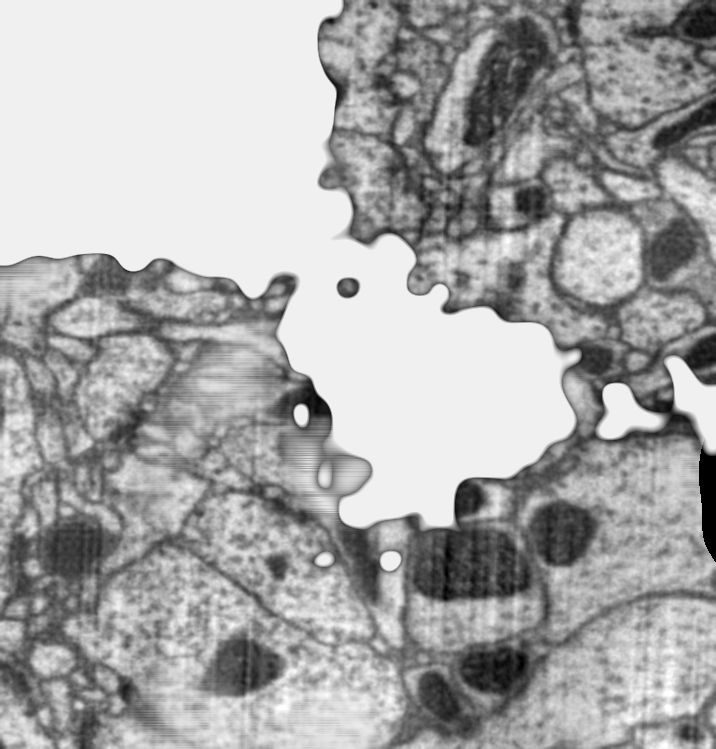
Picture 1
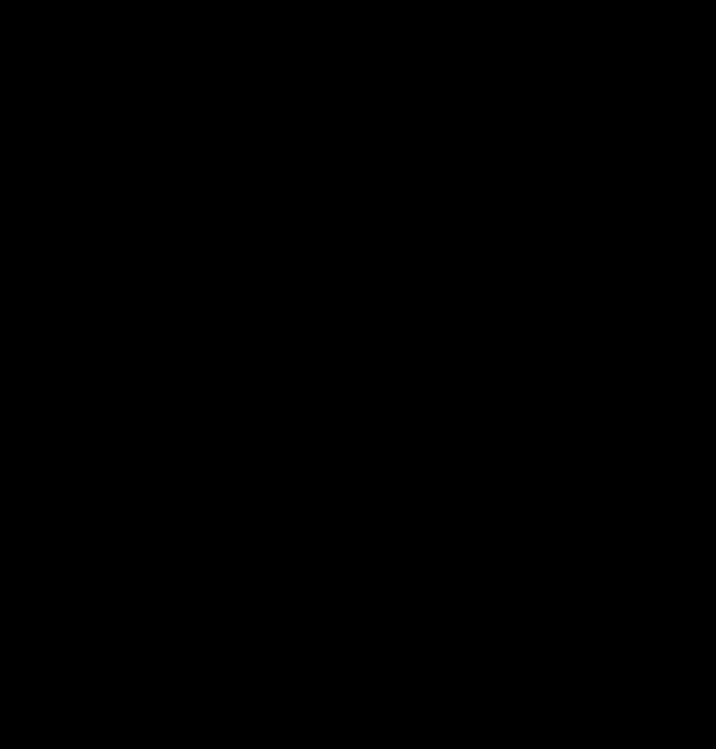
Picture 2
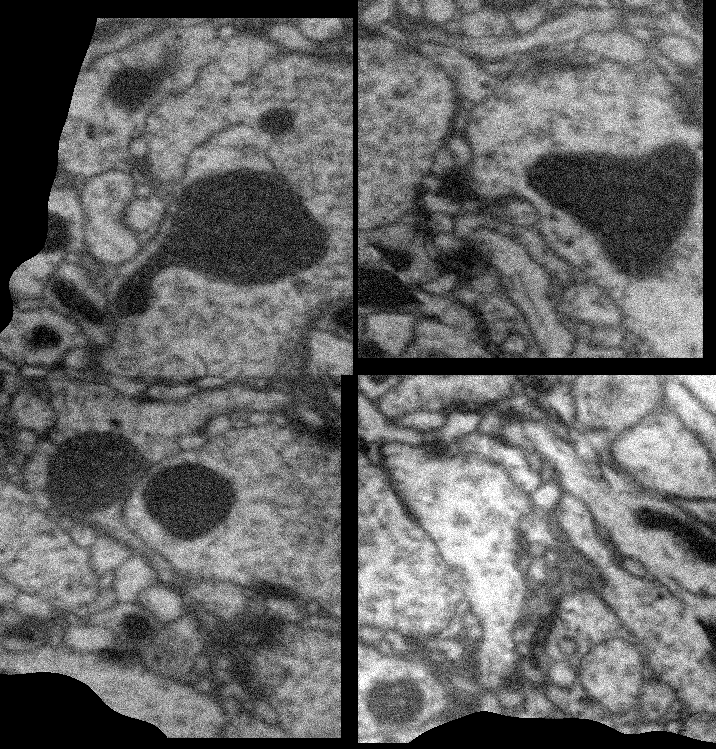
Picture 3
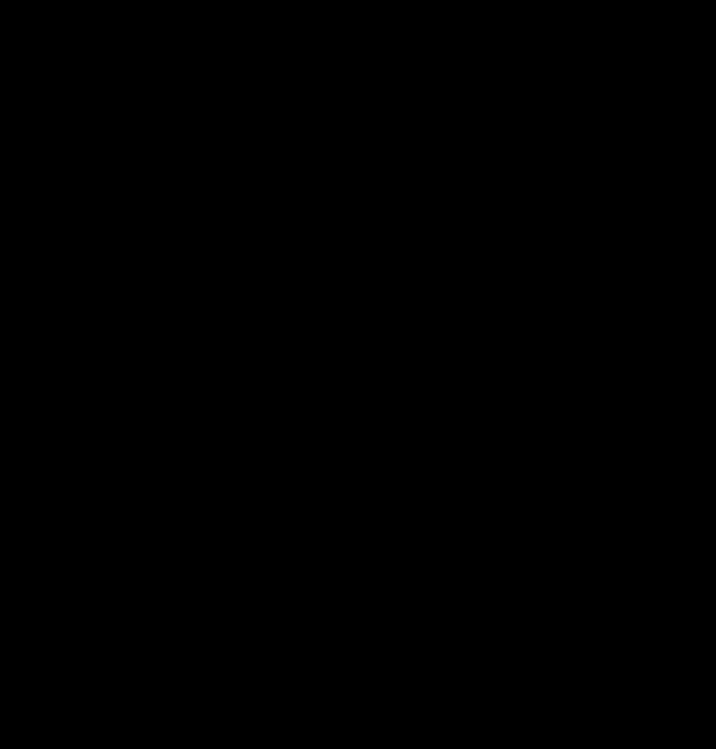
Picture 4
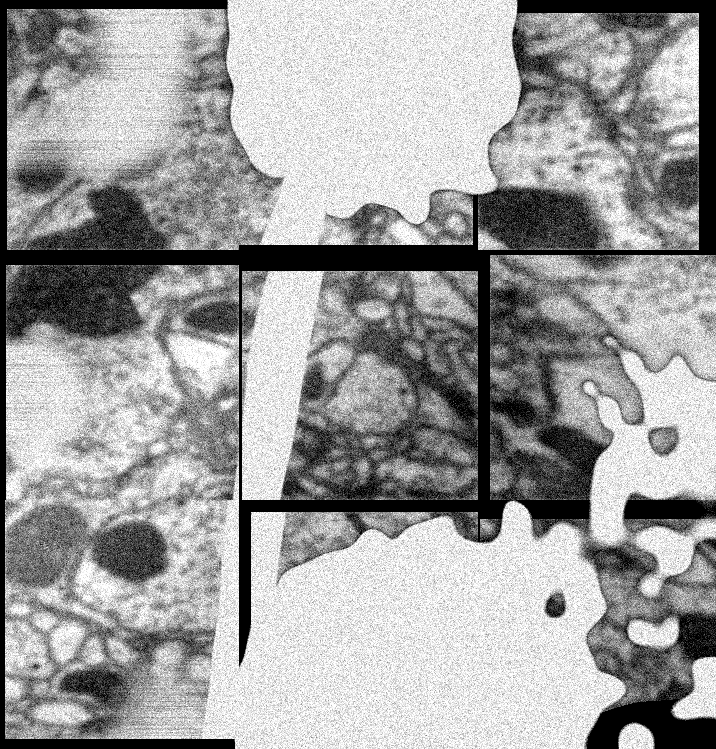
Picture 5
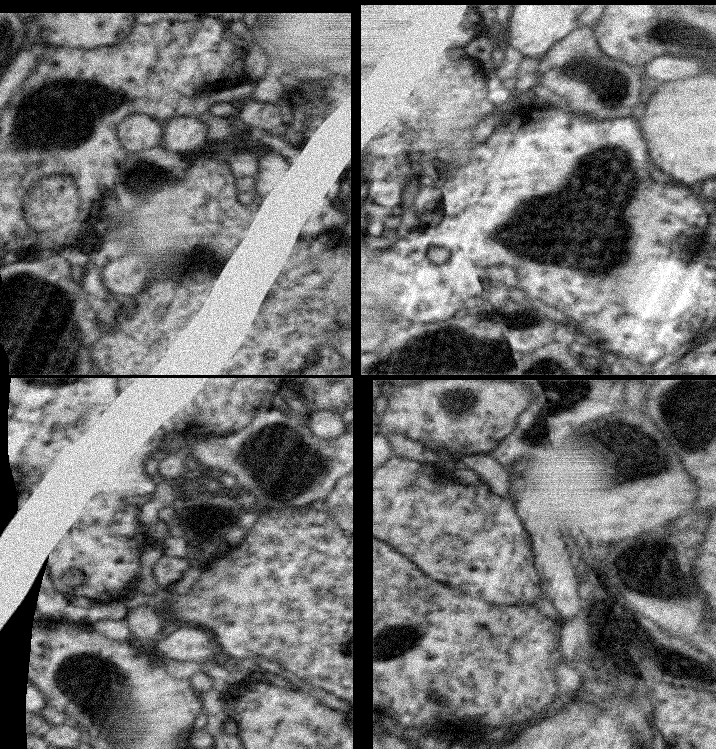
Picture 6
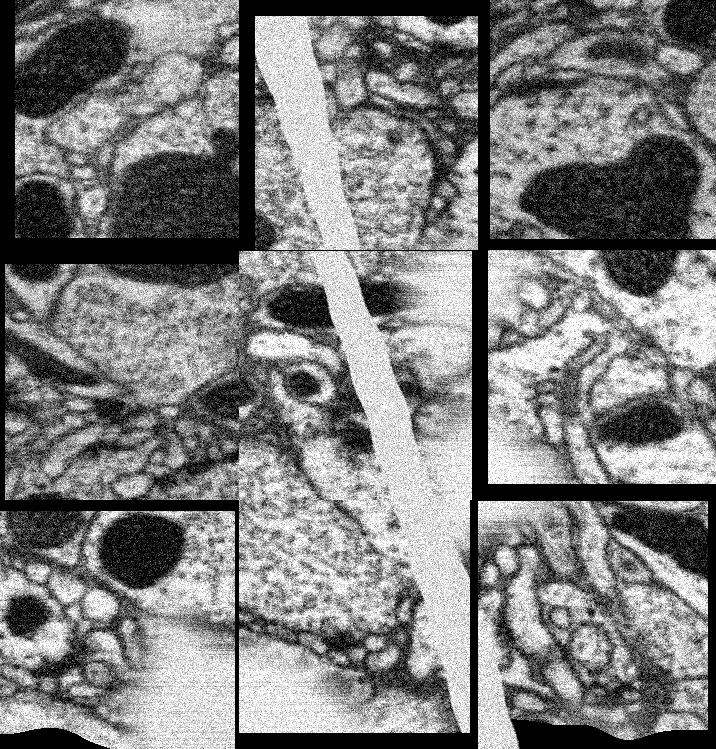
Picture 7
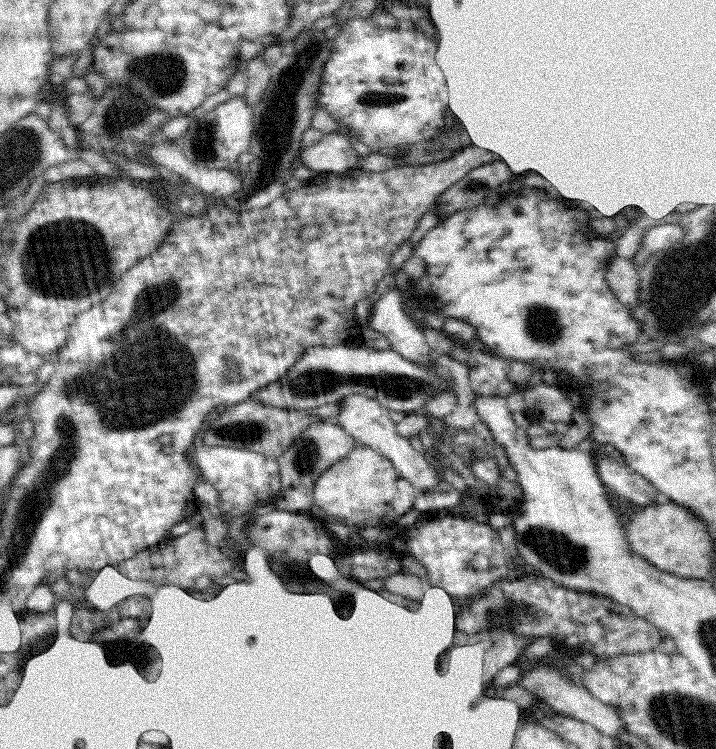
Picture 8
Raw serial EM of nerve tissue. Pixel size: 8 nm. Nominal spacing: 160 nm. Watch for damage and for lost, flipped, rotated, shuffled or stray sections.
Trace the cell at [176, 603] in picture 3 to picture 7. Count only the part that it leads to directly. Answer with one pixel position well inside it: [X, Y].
[104, 646]

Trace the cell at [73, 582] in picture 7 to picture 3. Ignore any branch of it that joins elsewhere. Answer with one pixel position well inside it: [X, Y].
[107, 554]

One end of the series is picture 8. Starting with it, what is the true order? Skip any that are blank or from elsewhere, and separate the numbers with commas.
8, 5, 3, 7, 6, 1

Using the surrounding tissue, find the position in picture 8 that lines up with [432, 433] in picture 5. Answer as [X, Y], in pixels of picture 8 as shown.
[432, 525]

